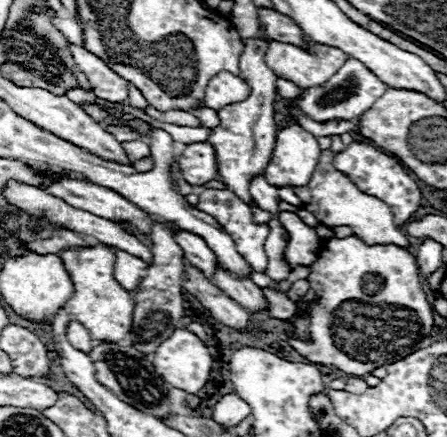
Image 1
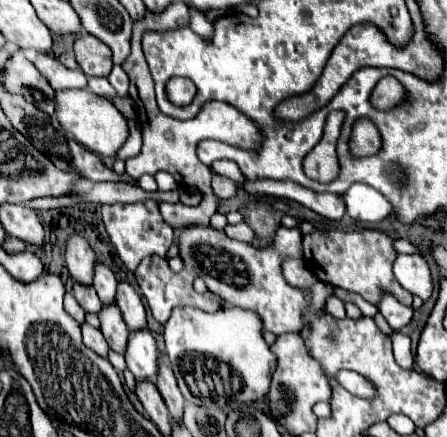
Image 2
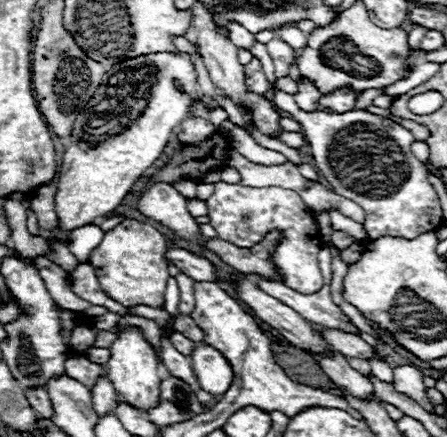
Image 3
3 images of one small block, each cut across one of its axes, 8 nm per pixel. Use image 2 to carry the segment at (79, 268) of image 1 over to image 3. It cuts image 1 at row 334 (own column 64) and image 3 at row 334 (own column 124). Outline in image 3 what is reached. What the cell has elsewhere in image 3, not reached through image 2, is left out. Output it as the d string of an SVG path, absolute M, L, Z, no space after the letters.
M138 328L118 330L118 340L110 348L112 358L108 360L108 380L114 384L116 392L124 398L124 402L132 404L140 410L150 410L160 404L160 376L158 376L158 356L154 348L142 338Z

